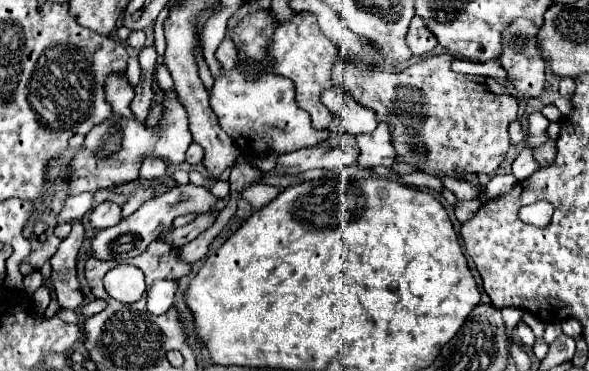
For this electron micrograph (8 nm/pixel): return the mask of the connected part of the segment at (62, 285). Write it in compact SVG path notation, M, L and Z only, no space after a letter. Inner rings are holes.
M79 221L71 225L71 233L61 241L59 251L51 257L51 285L59 307L63 309L77 309L83 303L83 293L79 291L79 281L75 275L77 251L83 243L83 225Z

